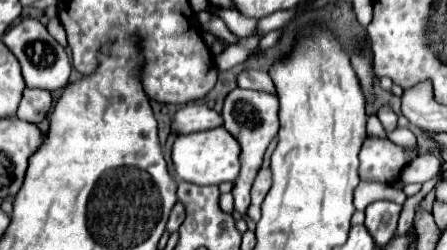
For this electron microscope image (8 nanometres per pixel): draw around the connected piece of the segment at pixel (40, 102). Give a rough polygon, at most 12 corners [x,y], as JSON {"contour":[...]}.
{"contour":[[25,88],[17,118],[39,124],[51,114],[47,90]]}

